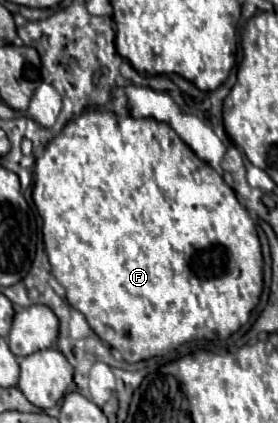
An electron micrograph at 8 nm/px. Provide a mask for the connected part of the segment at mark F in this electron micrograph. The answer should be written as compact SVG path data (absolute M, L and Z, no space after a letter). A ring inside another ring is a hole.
M86 111L80 117L72 119L62 129L62 133L50 141L44 153L36 159L34 175L36 181L32 198L44 223L44 247L52 265L52 275L66 289L66 301L70 303L70 307L80 311L92 331L108 347L120 351L124 361L136 363L150 357L160 357L194 339L228 339L250 319L250 313L258 305L262 293L262 251L256 225L250 213L238 203L236 193L224 183L222 175L200 161L168 123L160 123L156 119L120 117L118 125L118 117L114 113Z

